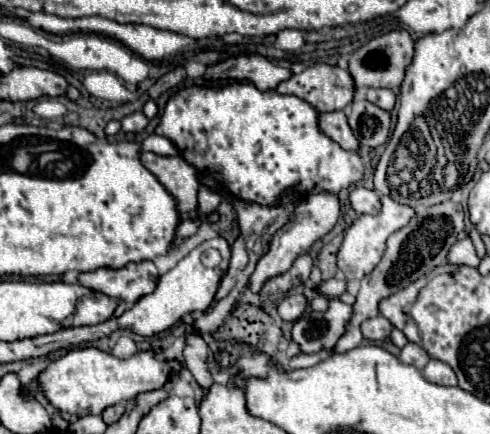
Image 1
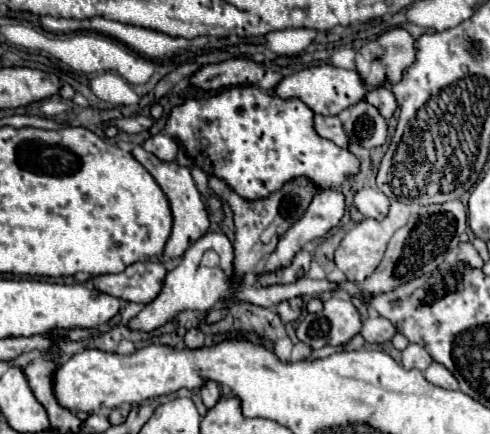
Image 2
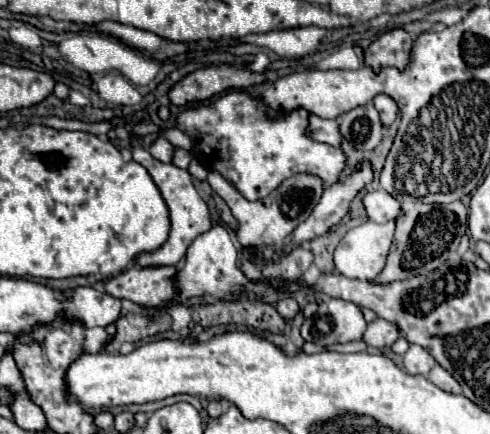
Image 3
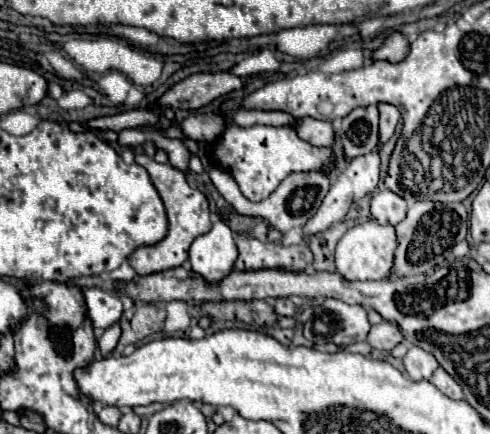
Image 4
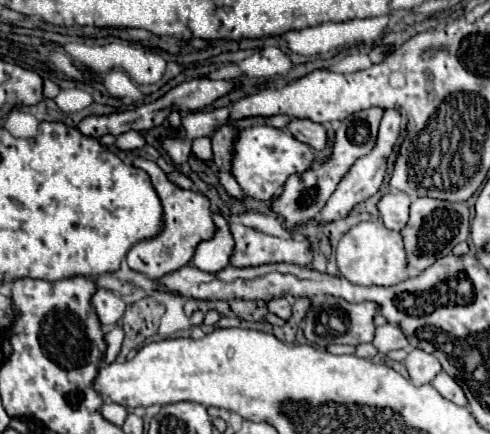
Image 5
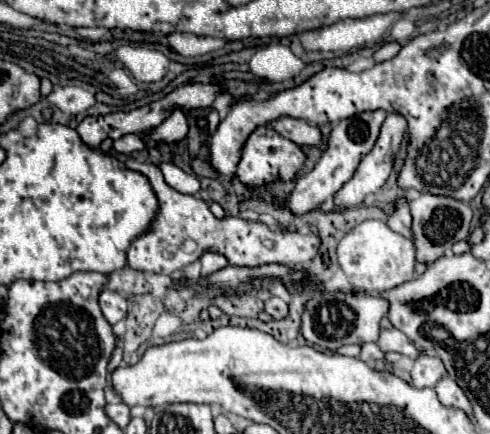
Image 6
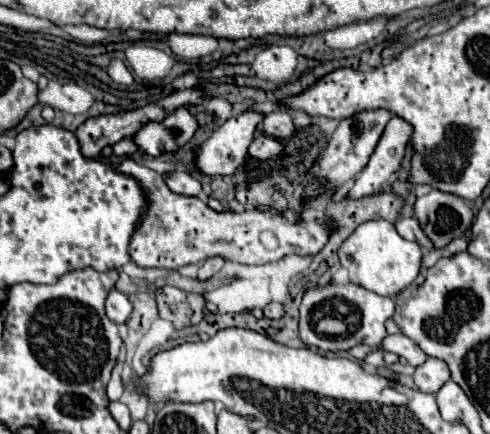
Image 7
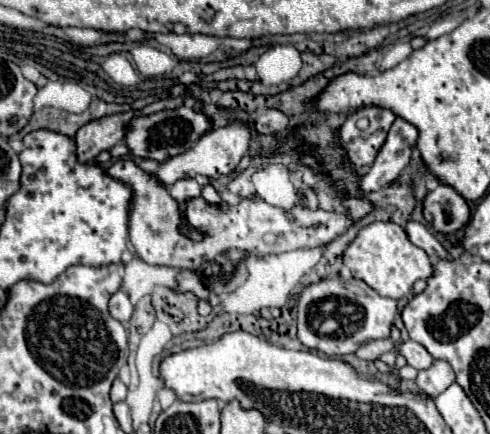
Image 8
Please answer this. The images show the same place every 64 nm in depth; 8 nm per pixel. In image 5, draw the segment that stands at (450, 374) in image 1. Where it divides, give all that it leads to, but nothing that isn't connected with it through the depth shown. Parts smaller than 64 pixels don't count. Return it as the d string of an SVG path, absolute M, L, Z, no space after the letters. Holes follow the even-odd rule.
M442 370L434 380L432 380L432 386L448 400L452 400L454 404L460 404L460 406L466 406L466 396L462 392L462 388Z

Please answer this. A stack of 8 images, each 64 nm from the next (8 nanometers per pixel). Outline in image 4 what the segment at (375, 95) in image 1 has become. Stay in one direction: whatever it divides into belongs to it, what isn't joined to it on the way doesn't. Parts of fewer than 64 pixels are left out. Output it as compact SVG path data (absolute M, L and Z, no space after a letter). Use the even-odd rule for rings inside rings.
M380 102L378 110L380 110L380 142L386 142L394 134L394 128L400 120L400 112L394 104L386 102Z

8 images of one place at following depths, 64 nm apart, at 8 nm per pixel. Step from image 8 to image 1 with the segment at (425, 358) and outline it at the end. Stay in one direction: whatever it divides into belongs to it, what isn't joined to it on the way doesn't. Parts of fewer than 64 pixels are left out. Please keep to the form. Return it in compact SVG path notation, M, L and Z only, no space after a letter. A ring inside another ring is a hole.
M380 314L376 318L368 318L362 324L362 334L366 340L384 340L392 330L392 324Z

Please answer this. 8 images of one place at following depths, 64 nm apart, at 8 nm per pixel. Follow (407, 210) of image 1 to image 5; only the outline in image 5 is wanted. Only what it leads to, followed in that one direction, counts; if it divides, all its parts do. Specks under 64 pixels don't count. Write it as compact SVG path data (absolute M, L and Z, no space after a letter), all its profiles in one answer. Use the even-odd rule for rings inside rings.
M380 220L360 222L354 228L350 228L342 236L336 254L338 254L340 274L354 284L392 286L408 278L408 268L404 264L404 244L400 240L400 234L388 230L384 224L380 224Z

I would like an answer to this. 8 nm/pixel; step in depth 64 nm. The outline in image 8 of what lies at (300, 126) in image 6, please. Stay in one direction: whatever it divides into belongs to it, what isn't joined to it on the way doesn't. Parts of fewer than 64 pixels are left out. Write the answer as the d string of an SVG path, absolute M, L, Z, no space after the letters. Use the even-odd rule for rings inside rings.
M268 110L256 122L258 134L278 134L280 130L288 128L288 116L280 110Z

